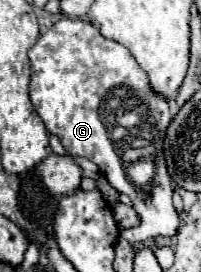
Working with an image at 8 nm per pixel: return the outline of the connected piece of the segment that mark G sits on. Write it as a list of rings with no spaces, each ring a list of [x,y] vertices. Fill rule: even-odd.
[[[63,18],[55,22],[29,50],[31,60],[31,84],[29,94],[37,114],[43,118],[45,128],[57,134],[67,154],[83,156],[105,172],[109,184],[127,194],[139,214],[139,226],[121,230],[120,235],[127,238],[133,246],[139,242],[153,240],[157,236],[173,238],[179,228],[179,214],[173,208],[171,194],[173,182],[167,174],[167,164],[163,158],[163,138],[171,122],[169,104],[165,98],[149,90],[147,74],[137,66],[131,52],[99,34],[99,30],[77,18]],[[115,88],[127,88],[131,92],[123,94],[123,104],[119,100],[109,106],[109,94]],[[127,148],[149,148],[149,158],[153,158],[157,174],[149,184],[149,194],[143,194],[129,180],[125,170],[125,150]]]

